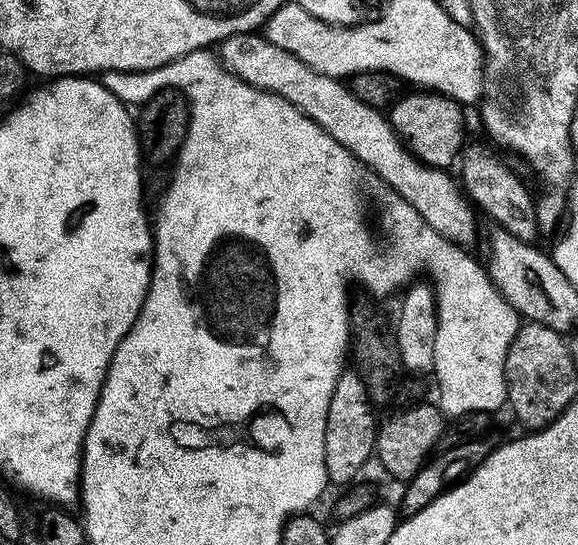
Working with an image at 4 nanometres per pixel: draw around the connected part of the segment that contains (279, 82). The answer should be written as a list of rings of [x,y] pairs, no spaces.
[[[239,33],[238,36],[228,37],[219,43],[219,50],[218,61],[225,71],[251,86],[278,94],[294,104],[355,155],[363,167],[374,170],[393,189],[392,192],[406,200],[439,235],[463,248],[472,247],[478,236],[477,213],[465,193],[457,181],[452,180],[449,171],[428,166],[414,157],[397,136],[383,111],[358,100],[341,79],[310,68],[259,33]]]

